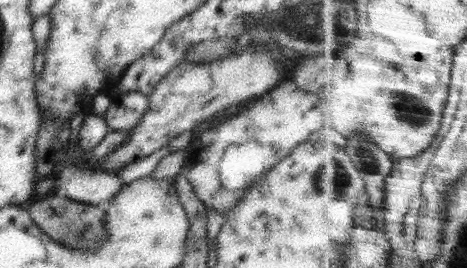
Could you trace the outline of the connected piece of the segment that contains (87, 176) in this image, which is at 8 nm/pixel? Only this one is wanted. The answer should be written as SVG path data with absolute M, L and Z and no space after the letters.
M64 167L55 178L57 192L67 198L95 207L104 212L113 196L124 186L118 175L95 173L91 169Z

